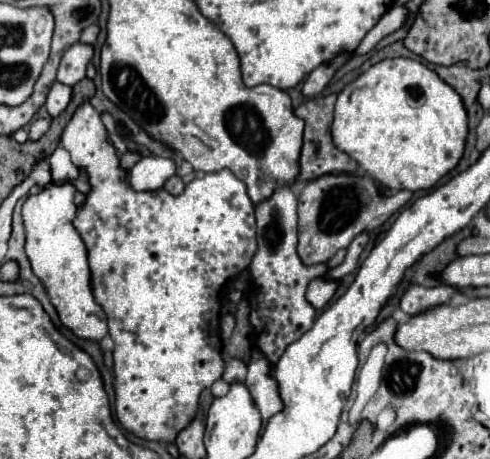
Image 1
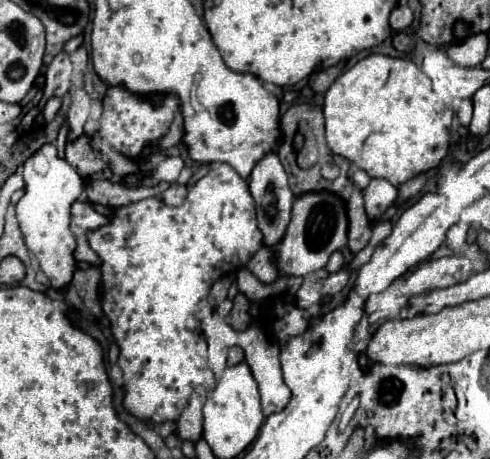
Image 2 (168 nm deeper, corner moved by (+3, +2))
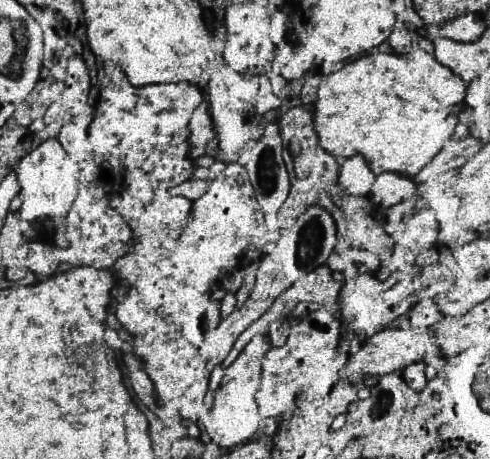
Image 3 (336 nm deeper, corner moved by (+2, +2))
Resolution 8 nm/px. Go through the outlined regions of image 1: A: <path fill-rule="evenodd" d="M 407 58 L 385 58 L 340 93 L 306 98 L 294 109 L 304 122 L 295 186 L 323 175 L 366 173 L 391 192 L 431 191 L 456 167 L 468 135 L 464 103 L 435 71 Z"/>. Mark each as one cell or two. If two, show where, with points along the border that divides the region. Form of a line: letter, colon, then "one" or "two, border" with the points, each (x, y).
A: two, border (336, 94), (330, 127), (331, 139), (337, 147), (346, 152), (358, 164), (361, 172)

